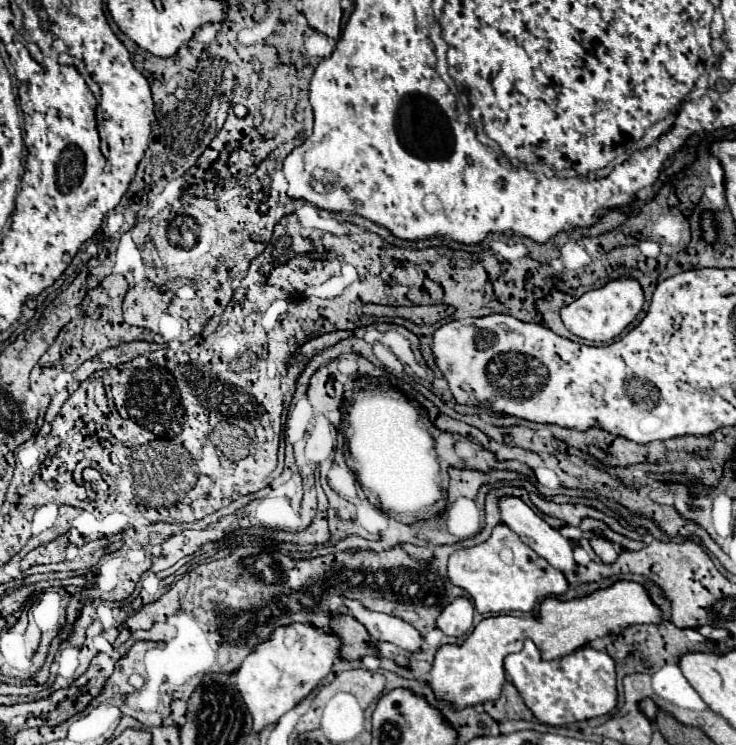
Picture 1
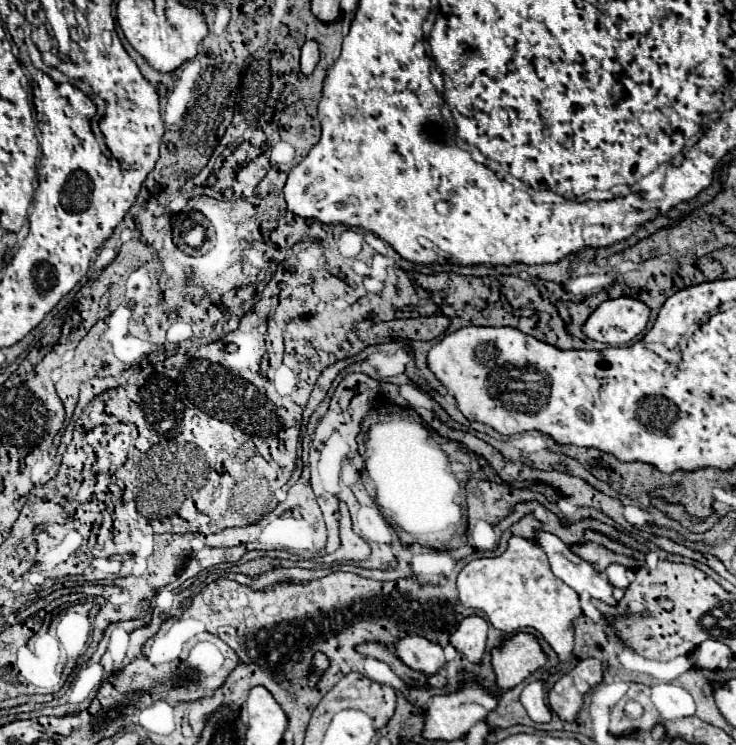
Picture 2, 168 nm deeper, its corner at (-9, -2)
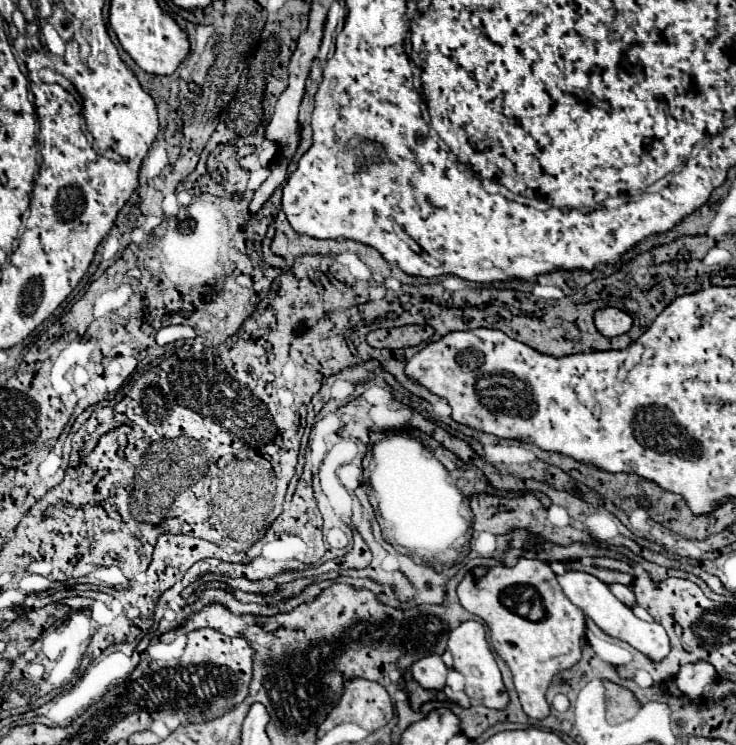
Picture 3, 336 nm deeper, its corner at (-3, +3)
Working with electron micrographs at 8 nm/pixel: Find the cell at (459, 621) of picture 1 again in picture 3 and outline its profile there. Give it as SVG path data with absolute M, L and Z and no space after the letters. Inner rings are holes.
M467 620L461 626L457 626L449 634L449 652L453 654L455 668L465 674L465 694L475 702L483 704L487 708L505 708L507 706L507 692L501 682L501 672L495 664L495 658L489 650L489 644L485 640L485 626L477 620Z

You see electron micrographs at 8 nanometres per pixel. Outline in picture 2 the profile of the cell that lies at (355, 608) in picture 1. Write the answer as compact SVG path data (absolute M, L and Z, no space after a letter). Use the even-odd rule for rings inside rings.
M419 635L399 639L399 643L395 643L395 651L409 669L423 675L435 675L445 665L443 649L437 643L427 643L427 639Z

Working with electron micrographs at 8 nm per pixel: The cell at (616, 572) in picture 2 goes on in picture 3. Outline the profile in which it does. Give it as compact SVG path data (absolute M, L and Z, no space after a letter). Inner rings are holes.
M609 584L609 590L623 602L623 604L635 604L635 596L633 596L633 590L631 586L625 586L625 584Z

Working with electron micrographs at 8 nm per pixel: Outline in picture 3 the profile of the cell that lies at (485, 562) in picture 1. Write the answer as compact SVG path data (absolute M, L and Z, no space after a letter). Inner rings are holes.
M519 558L515 566L477 566L463 576L457 586L461 606L485 620L491 630L495 652L513 672L515 690L523 712L533 720L549 716L545 692L551 678L573 666L581 658L581 642L585 634L585 614L573 606L561 590L555 572L547 562L537 558Z

